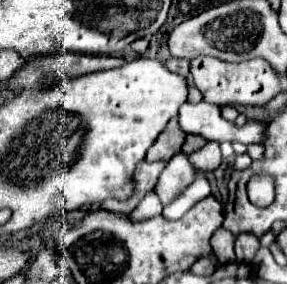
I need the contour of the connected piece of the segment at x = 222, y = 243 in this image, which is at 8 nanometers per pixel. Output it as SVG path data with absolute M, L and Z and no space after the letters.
M218 229L214 233L214 237L212 237L212 253L216 255L216 259L222 265L236 261L236 257L234 257L234 241L236 241L236 237L226 229Z

